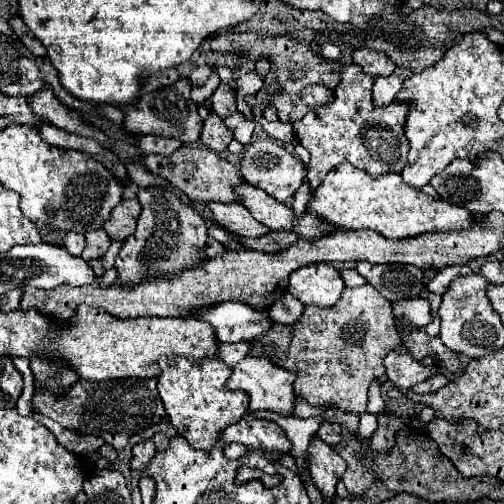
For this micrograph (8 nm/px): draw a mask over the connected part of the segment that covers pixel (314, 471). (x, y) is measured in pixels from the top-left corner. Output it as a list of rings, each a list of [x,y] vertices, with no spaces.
[[[318,434],[312,436],[310,448],[308,448],[308,470],[312,476],[312,482],[318,486],[322,496],[326,500],[334,500],[336,482],[346,470],[346,462],[340,454],[334,452],[330,444],[318,438]]]

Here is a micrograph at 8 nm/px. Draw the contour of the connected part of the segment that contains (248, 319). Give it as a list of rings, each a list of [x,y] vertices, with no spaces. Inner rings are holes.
[[[238,302],[214,304],[206,312],[194,312],[194,318],[208,322],[220,342],[250,342],[274,322],[268,318],[268,312]]]

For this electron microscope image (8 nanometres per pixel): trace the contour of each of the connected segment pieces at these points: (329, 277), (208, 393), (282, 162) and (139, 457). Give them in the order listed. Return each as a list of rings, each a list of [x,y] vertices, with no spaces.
[[[308,264],[290,274],[288,292],[304,306],[334,306],[344,290],[344,280],[332,264]]]
[[[160,358],[158,392],[164,402],[170,424],[182,434],[194,448],[210,450],[216,444],[220,432],[238,422],[248,412],[248,396],[244,392],[226,390],[224,382],[230,376],[230,368],[218,358],[202,358],[188,362],[186,358]]]
[[[256,140],[256,142],[250,142],[250,146],[244,152],[240,172],[242,172],[242,176],[244,176],[244,180],[248,184],[252,184],[254,188],[260,188],[264,192],[268,192],[270,196],[274,196],[280,202],[286,202],[298,190],[298,186],[306,178],[304,164],[292,152],[288,152],[280,142],[274,142],[274,140]]]
[[[148,440],[148,442],[142,442],[142,444],[136,444],[132,446],[132,462],[130,462],[130,468],[132,470],[142,470],[146,468],[146,464],[150,464],[150,460],[154,458],[156,450],[154,450],[154,442]]]

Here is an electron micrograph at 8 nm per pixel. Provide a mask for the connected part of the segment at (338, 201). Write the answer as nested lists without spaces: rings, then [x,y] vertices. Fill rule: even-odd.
[[[340,164],[340,168],[330,170],[326,174],[322,184],[310,194],[308,210],[336,224],[338,228],[368,228],[392,240],[410,238],[424,232],[470,228],[474,218],[472,212],[468,212],[466,208],[448,204],[444,200],[434,200],[426,196],[422,190],[410,188],[408,184],[404,184],[400,174],[392,172],[380,178],[372,178],[368,172],[362,172],[352,164]]]

